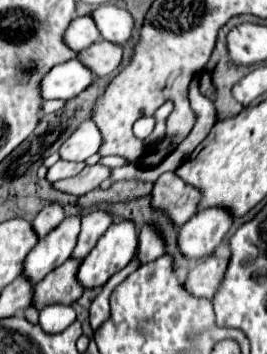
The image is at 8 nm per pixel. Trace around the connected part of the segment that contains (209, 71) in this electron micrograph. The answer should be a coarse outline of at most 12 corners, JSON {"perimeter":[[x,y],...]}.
{"perimeter":[[241,18],[221,28],[205,66],[201,92],[217,120],[241,112],[231,86],[251,70],[229,64],[225,36]]}

